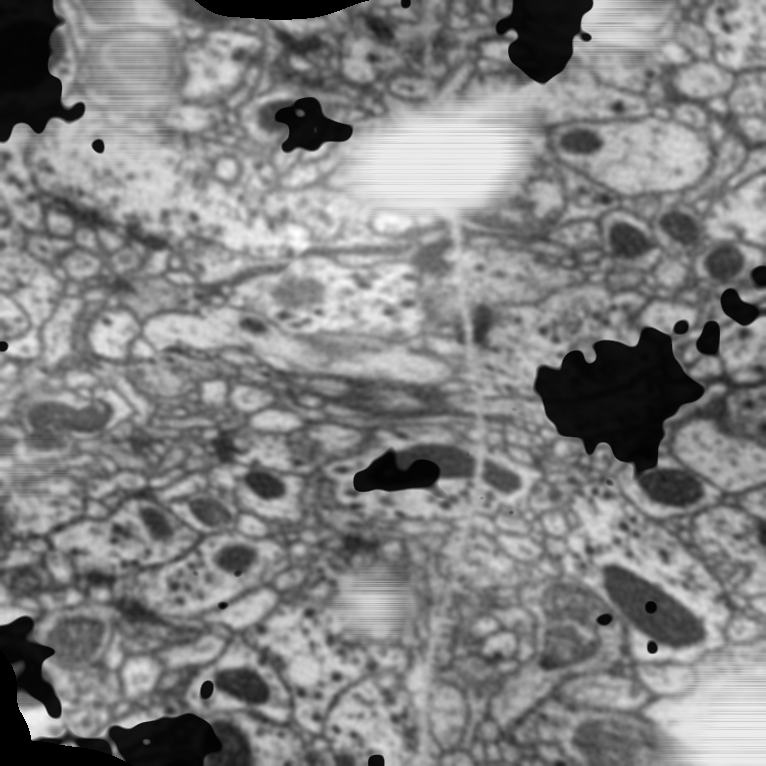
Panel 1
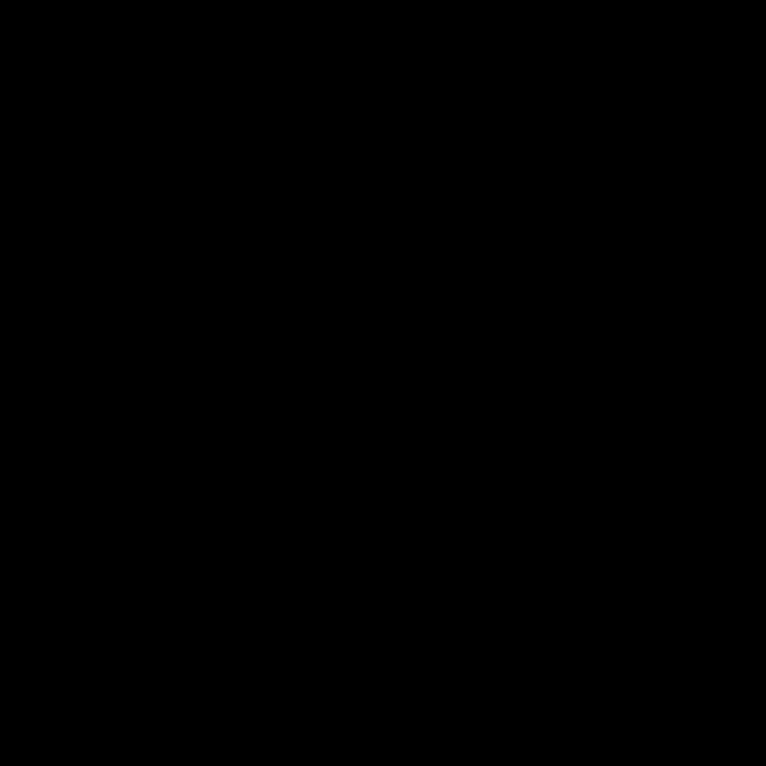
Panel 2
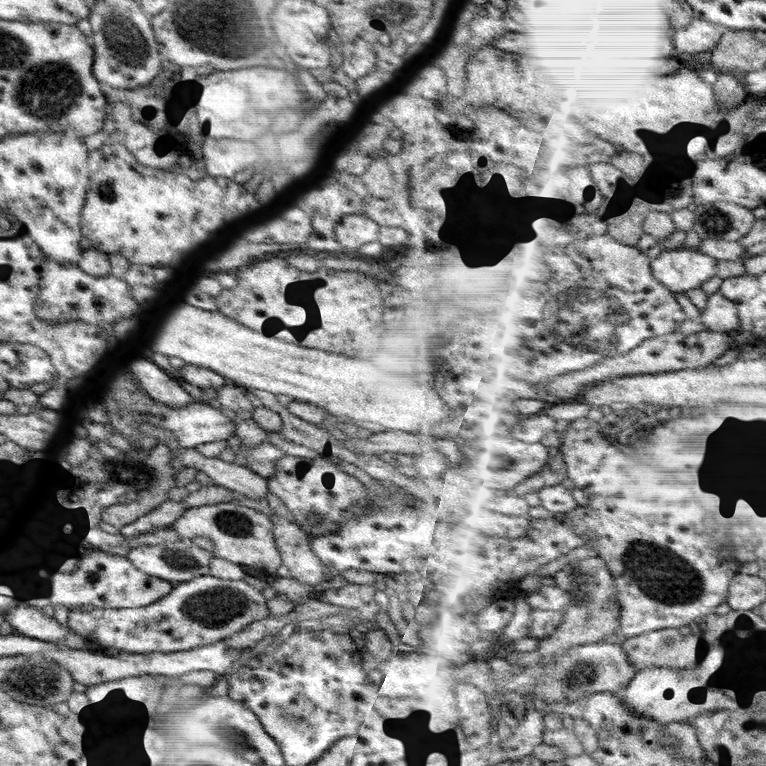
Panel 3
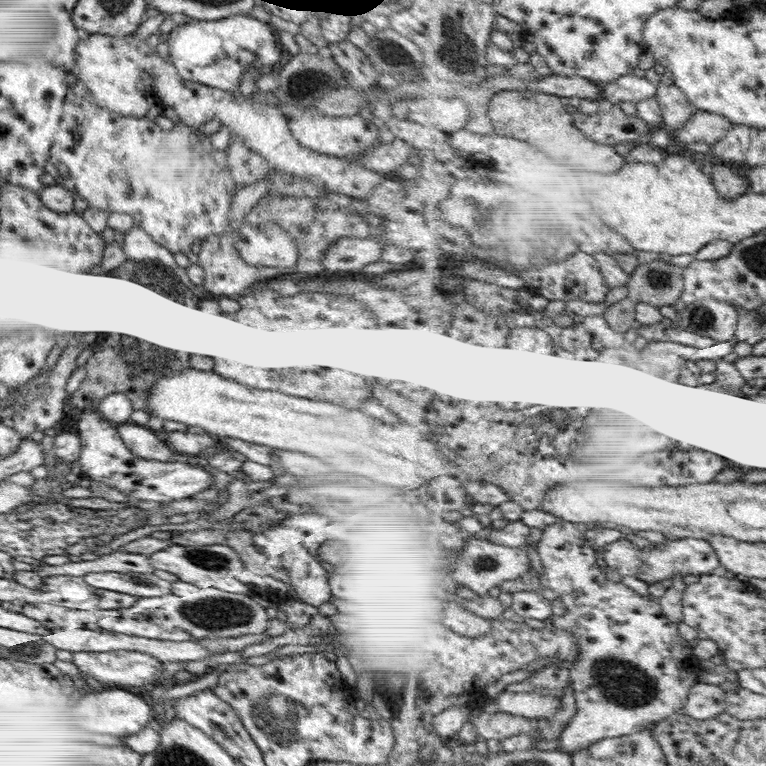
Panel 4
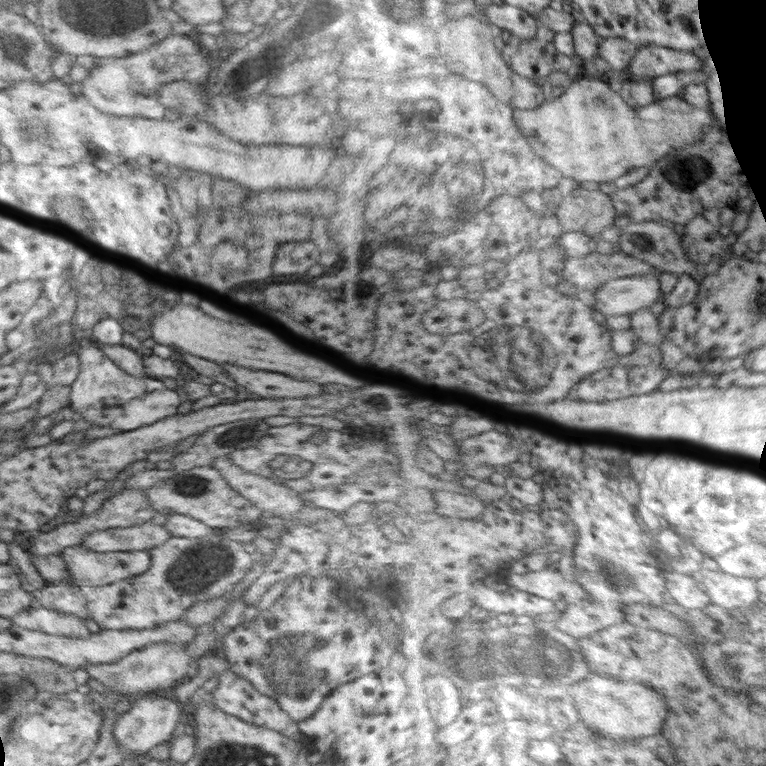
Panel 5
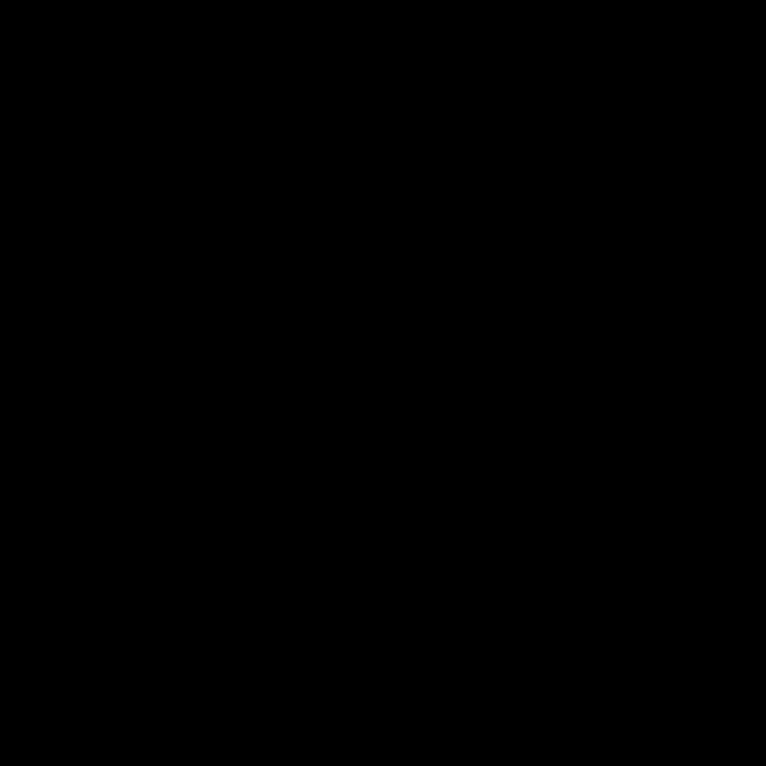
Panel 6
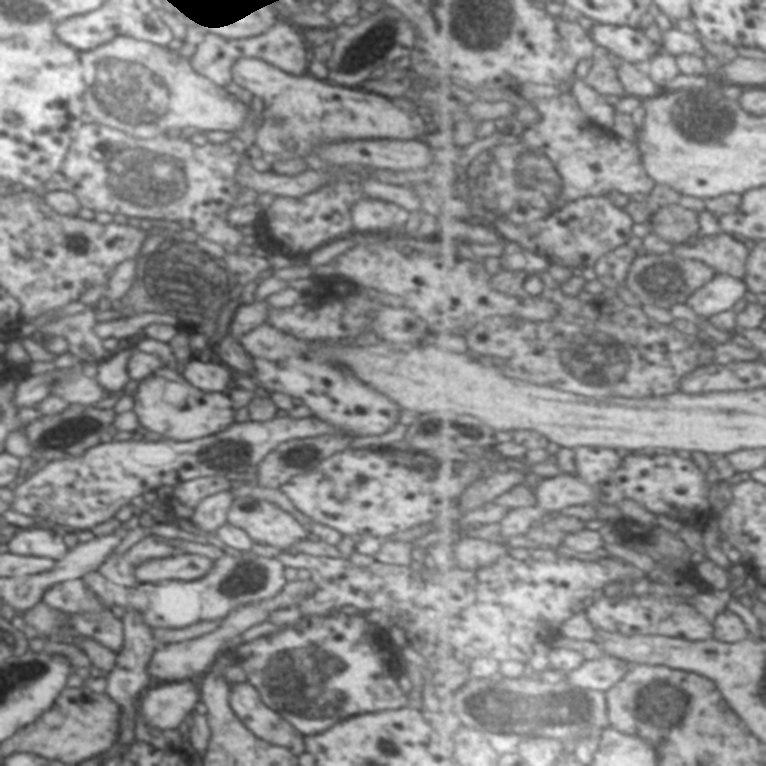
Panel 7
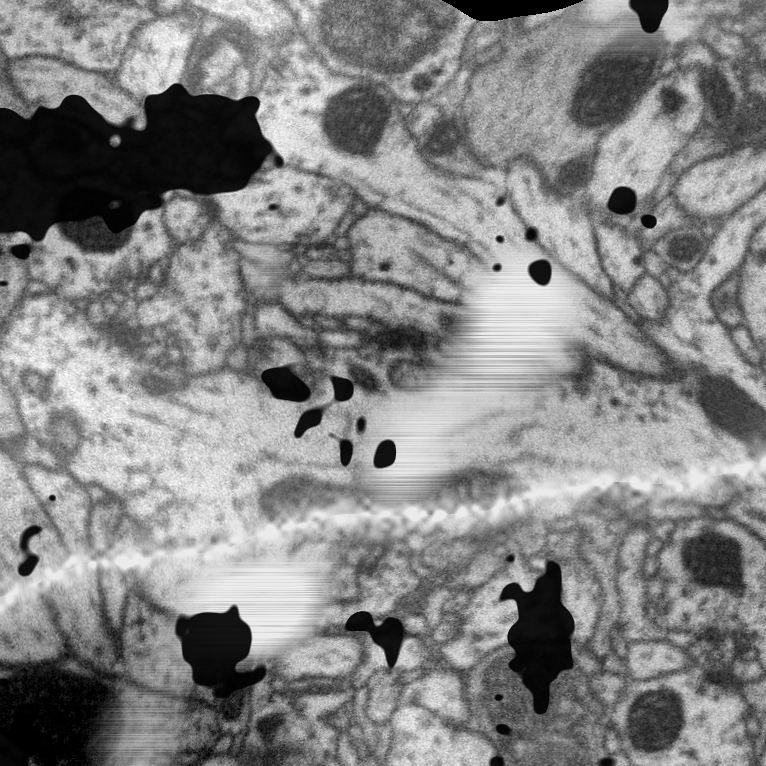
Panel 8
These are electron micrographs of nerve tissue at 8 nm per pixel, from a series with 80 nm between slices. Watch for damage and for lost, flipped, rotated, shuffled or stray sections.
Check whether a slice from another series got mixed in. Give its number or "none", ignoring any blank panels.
8

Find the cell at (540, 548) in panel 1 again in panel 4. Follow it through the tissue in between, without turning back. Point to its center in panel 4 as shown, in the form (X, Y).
(461, 620)

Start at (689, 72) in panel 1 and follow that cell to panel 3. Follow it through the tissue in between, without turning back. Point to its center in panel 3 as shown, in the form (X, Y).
(702, 36)

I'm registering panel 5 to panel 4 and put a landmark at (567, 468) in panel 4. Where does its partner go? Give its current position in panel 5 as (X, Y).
(505, 398)

